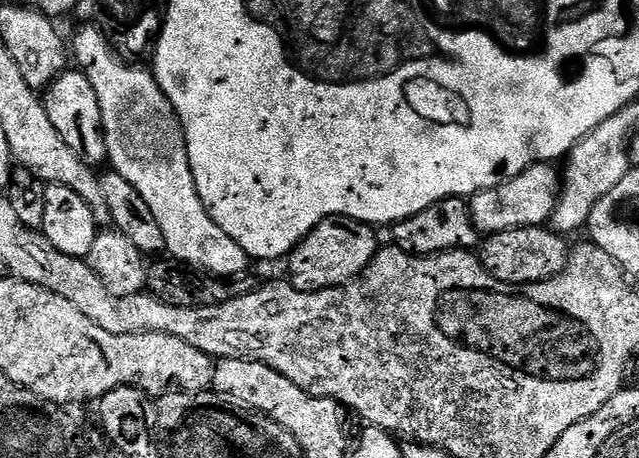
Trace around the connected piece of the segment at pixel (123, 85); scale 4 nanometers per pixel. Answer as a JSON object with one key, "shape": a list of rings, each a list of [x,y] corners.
{"shape":[[[83,25],[73,39],[73,59],[78,70],[89,77],[89,85],[93,85],[93,93],[97,93],[97,105],[101,105],[101,121],[103,136],[107,146],[107,159],[110,170],[121,173],[141,198],[153,209],[153,217],[157,225],[161,225],[161,233],[165,233],[167,242],[166,254],[172,259],[186,263],[188,267],[221,279],[230,280],[248,270],[249,257],[213,217],[205,209],[201,197],[197,193],[197,181],[193,181],[193,169],[189,165],[189,149],[185,141],[185,133],[169,97],[155,80],[155,72],[135,61],[128,61],[119,52],[111,48],[107,36],[95,25]]]}

